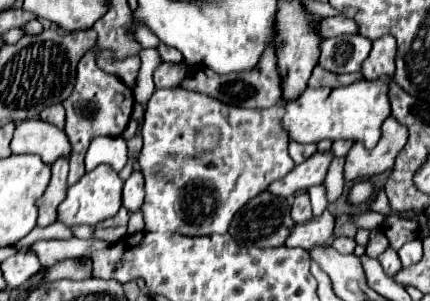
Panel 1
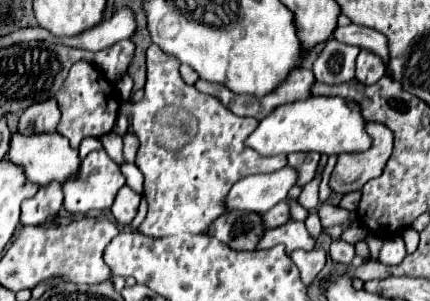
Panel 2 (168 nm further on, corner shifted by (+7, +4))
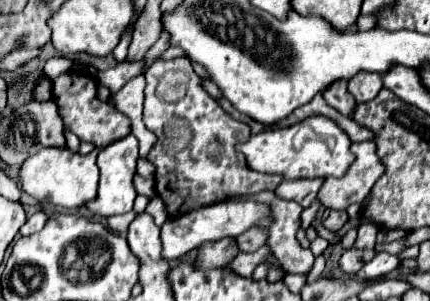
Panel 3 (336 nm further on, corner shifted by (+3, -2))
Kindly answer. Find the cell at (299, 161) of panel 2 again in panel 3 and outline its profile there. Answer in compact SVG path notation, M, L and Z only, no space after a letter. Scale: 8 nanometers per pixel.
M297 179L297 183L283 181L275 189L275 195L281 199L287 199L287 201L297 201L303 209L307 209L313 203L321 183L323 183L323 179Z

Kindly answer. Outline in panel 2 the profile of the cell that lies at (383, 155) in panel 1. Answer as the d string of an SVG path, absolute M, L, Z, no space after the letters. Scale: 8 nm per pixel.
M367 123L367 133L373 139L371 149L341 153L331 173L329 187L337 193L361 189L369 179L379 177L393 151L393 133L383 123Z

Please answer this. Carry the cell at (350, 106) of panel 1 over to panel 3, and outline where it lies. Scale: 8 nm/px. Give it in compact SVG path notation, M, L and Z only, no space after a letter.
M321 115L307 117L305 121L275 131L261 131L251 135L245 143L239 145L239 151L245 153L247 165L259 173L281 175L283 179L327 179L341 177L353 163L353 153L349 151L349 137L331 121Z

